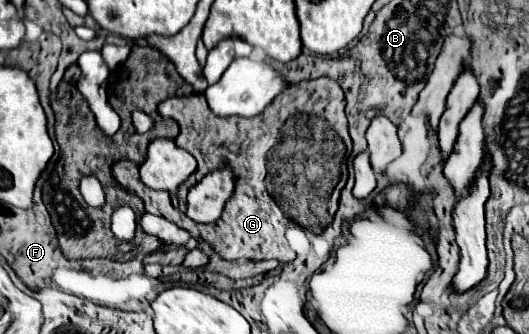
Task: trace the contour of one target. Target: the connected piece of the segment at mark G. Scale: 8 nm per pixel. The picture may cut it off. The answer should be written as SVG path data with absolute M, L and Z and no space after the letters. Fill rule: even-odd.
M331 78L303 80L299 84L287 86L271 102L271 106L265 108L263 114L253 116L253 118L241 118L241 116L219 118L211 114L203 94L191 94L187 98L167 98L159 106L159 112L179 122L181 132L175 138L175 142L183 142L183 148L191 152L197 160L197 170L177 190L179 209L175 209L173 223L181 228L187 228L193 238L209 242L223 260L275 258L279 262L291 262L295 258L295 252L289 248L285 240L285 228L289 220L287 216L283 216L281 208L275 204L275 200L271 198L265 186L267 152L275 146L275 136L279 136L279 128L285 124L289 116L297 112L309 112L315 116L323 116L323 110L343 110L343 108L345 108L343 90ZM223 162L229 164L235 172L235 194L227 200L225 210L219 220L208 224L195 223L184 214L187 208L187 194L193 184L197 184L207 172L219 168Z

